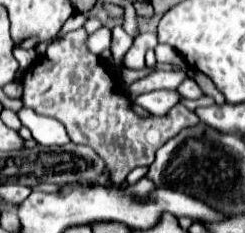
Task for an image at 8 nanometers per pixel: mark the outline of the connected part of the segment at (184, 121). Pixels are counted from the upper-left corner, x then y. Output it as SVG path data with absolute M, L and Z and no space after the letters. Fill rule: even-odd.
M80 28L80 30L68 32L62 40L58 40L58 42L48 46L46 54L40 56L24 72L24 78L22 78L22 84L24 84L22 102L24 102L26 108L32 108L36 114L50 116L50 118L56 118L58 122L62 122L66 126L68 136L70 136L72 142L92 146L96 150L96 154L100 154L104 158L104 162L108 162L112 166L110 168L110 178L112 178L112 182L116 186L120 186L120 184L126 182L126 176L128 176L128 172L132 168L136 168L136 166L150 166L152 160L154 160L156 150L166 140L176 136L182 128L194 126L198 116L192 110L188 110L186 106L182 106L182 104L176 104L168 112L168 116L150 116L146 120L136 116L132 112L132 108L130 108L130 100L126 98L126 94L116 90L116 80L114 80L112 70L108 66L104 66L98 60L96 54L88 54L88 50L84 46L84 38L86 38L86 30Z

